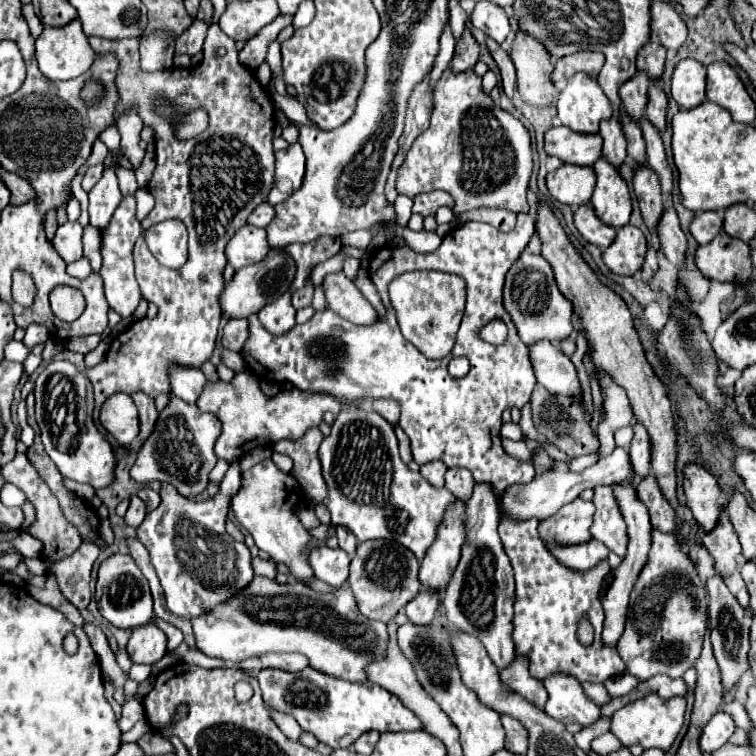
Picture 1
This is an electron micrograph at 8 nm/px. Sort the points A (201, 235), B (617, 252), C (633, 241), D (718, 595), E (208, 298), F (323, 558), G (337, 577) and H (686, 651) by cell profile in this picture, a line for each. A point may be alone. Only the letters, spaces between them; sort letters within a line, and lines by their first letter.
A E
B C
D
F G
H

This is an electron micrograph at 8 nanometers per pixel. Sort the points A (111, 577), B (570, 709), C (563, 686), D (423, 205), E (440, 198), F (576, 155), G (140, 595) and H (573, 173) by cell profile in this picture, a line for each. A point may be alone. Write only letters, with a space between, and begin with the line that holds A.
A G
B C
D E
F
H

